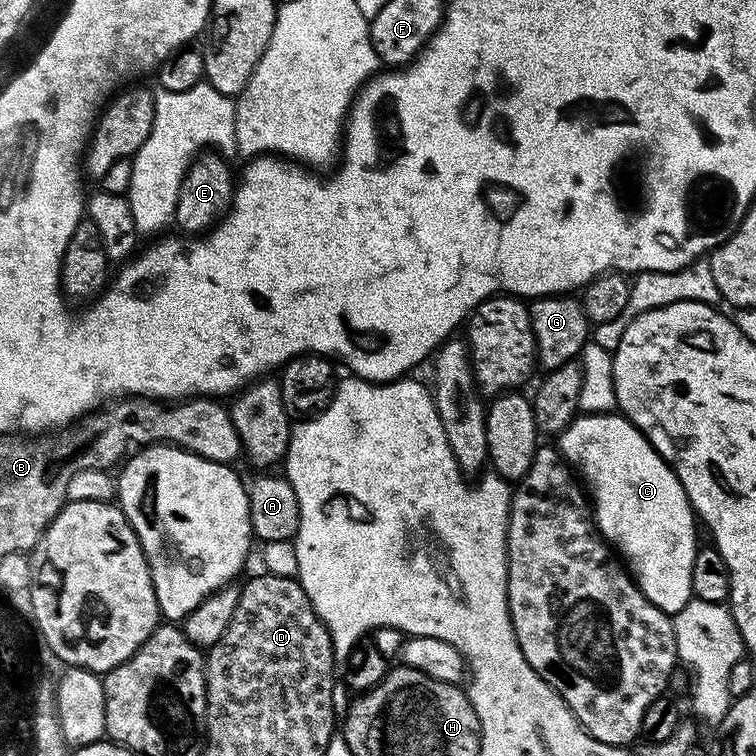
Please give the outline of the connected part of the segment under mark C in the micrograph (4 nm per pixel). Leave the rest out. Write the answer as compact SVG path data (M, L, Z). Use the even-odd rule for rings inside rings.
M620 414L577 415L572 425L560 433L558 447L569 468L586 485L594 509L594 523L605 541L624 555L623 563L634 577L635 586L651 604L664 612L680 612L682 606L693 599L692 567L698 551L698 520L671 466L652 449L648 438Z

